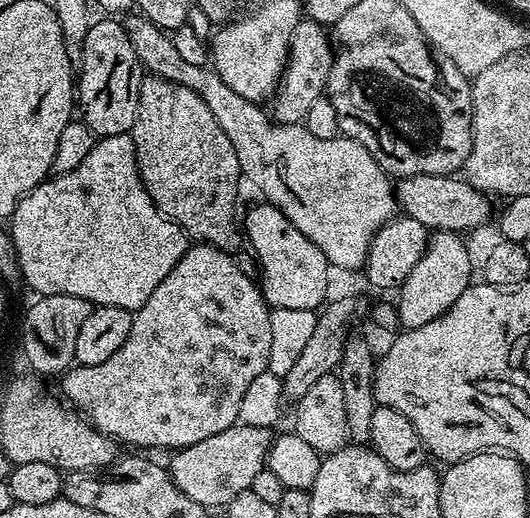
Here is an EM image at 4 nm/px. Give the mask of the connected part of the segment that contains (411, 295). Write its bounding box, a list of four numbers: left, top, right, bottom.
[395,230,472,330]

